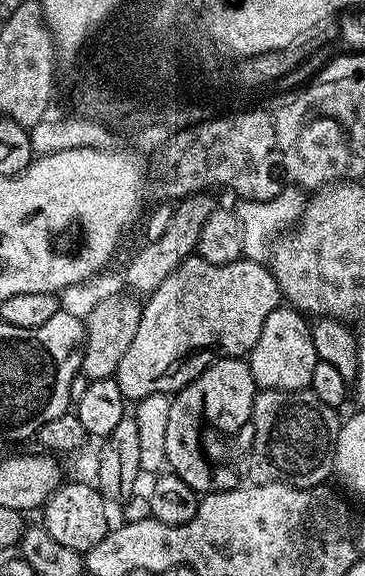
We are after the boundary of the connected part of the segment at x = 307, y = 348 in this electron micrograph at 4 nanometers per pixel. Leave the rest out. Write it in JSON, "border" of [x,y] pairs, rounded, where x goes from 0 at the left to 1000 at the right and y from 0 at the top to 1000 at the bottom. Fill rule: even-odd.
{"border":[[[764,530],[721,557],[721,578],[682,608],[677,628],[688,655],[718,679],[830,679],[852,668],[852,648],[868,632],[863,592],[852,592],[852,561],[808,533]]]}

